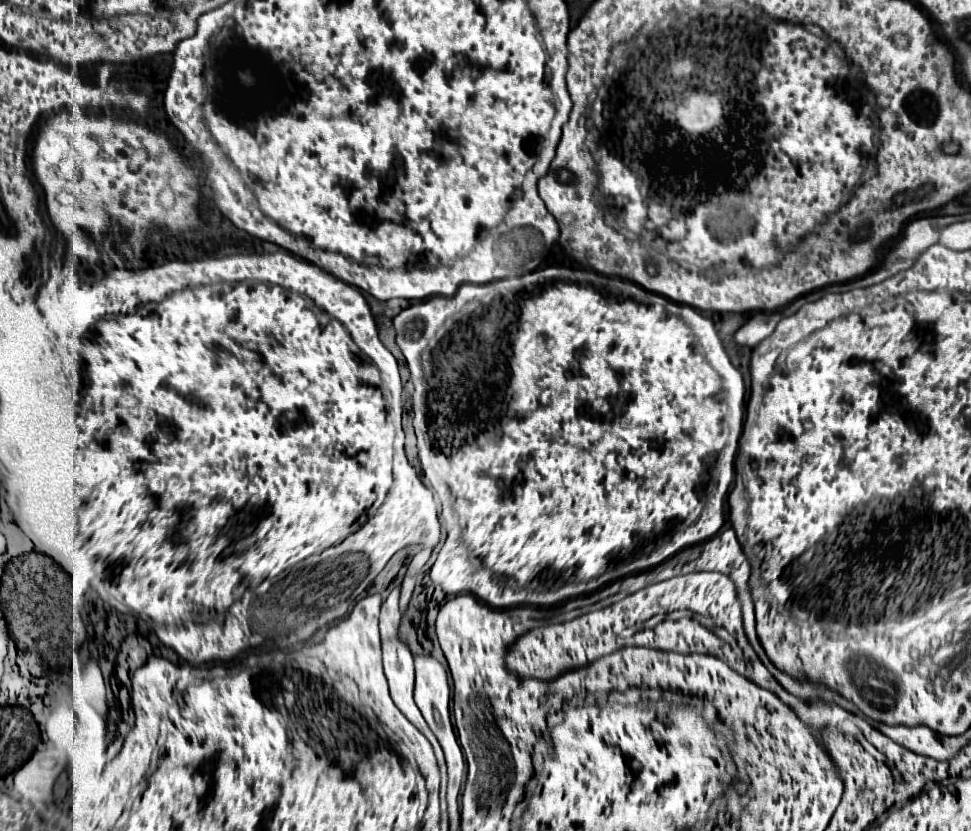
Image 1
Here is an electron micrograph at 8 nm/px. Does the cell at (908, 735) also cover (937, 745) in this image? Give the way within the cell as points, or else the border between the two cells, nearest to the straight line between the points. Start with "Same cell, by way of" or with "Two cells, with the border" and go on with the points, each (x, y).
Same cell, by way of (915, 745)

